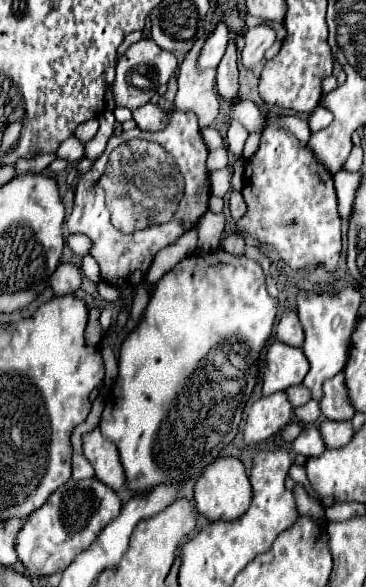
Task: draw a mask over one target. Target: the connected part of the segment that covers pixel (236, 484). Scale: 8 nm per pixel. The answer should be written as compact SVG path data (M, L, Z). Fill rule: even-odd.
M218 457L214 463L210 463L194 487L194 501L198 507L198 513L206 515L210 521L232 521L240 517L252 501L252 487L248 481L248 473L244 463L238 457Z

